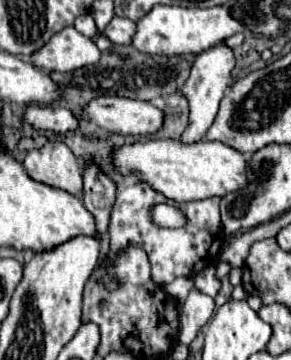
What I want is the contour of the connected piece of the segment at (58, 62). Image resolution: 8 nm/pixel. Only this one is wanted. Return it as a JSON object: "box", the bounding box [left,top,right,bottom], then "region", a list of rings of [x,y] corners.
{"box":[29,26,101,72],"region":[[[67,26],[51,36],[43,48],[35,50],[29,56],[29,64],[47,72],[71,72],[97,62],[99,56],[101,52],[91,38],[83,36],[73,26]]]}

